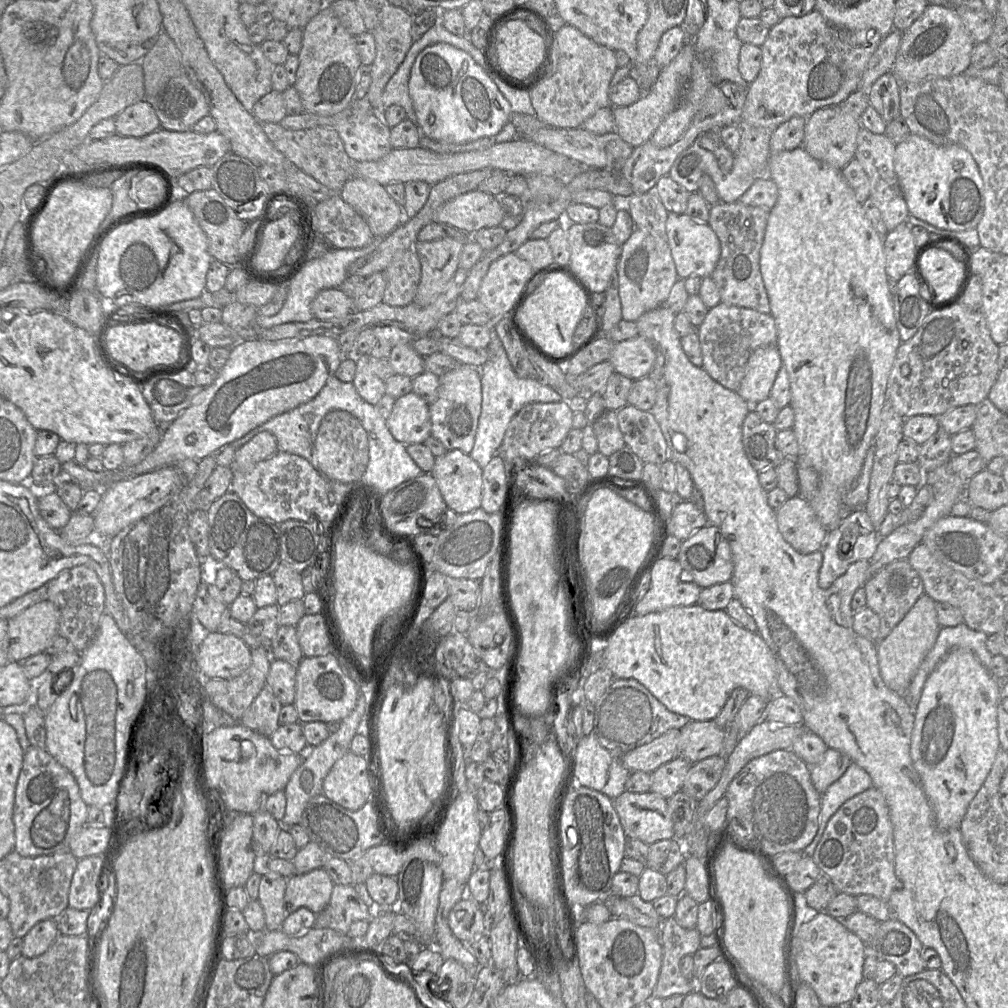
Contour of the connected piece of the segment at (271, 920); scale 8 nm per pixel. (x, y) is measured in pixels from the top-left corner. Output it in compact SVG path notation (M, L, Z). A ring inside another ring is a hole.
M269 872L261 876L257 900L264 911L267 931L281 929L281 924L286 917L284 906L286 885L287 878L278 873Z

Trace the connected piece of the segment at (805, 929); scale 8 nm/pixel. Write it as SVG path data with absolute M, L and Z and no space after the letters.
M819 912L810 922L797 927L793 958L800 980L815 991L821 1006L848 1007L857 986L864 980L863 964L866 955L867 945L849 931L842 920L826 912Z

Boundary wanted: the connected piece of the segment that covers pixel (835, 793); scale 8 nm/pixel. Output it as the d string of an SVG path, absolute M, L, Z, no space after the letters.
M851 763L846 772L822 794L820 824L811 844L804 849L803 856L813 857L828 821L849 799L873 787L870 775L859 765Z

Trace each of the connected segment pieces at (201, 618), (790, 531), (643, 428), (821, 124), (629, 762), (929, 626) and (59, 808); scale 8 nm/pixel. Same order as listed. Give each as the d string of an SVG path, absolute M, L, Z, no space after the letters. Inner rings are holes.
M200 574L200 583L196 592L196 596L192 605L192 615L198 624L202 626L203 631L206 632L217 632L217 627L220 623L221 617L228 610L229 605L225 605L221 601L217 600L217 590L214 585L208 585L205 582L201 582L201 574Z
M795 495L775 514L781 535L797 552L808 554L822 549L829 530L820 523L809 501Z
M626 405L617 411L617 420L626 446L643 463L660 466L669 459L667 442L650 411Z
M838 105L821 108L806 119L802 147L813 158L843 169L855 156L861 126L859 117L844 112Z
M671 729L651 741L629 751L622 757L622 765L630 772L652 773L663 764L679 756L680 729Z
M923 593L905 617L877 644L880 675L885 685L892 691L905 695L920 664L934 646L942 628L937 619L936 602Z
M30 745L24 752L13 806L14 851L24 857L69 851L72 836L87 821L88 805L80 795L72 773L59 764L45 749Z

